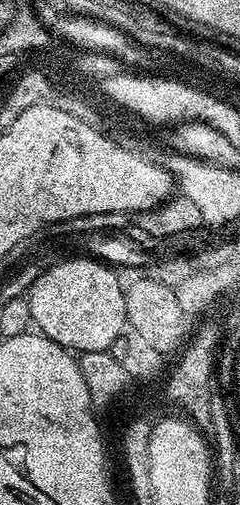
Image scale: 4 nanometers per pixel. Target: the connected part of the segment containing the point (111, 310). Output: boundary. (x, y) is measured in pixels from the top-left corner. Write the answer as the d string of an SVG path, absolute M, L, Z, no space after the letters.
M74 258L35 275L26 297L32 325L65 350L79 352L111 351L126 330L125 287L116 279L111 265L95 258Z

